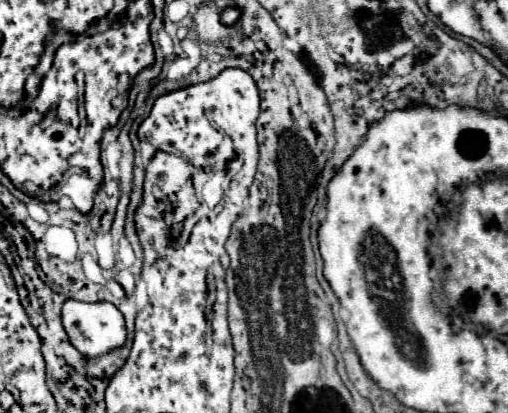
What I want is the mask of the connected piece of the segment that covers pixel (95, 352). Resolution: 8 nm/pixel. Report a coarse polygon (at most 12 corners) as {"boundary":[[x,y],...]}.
{"boundary":[[69,299],[62,325],[85,359],[125,343],[121,311]]}

